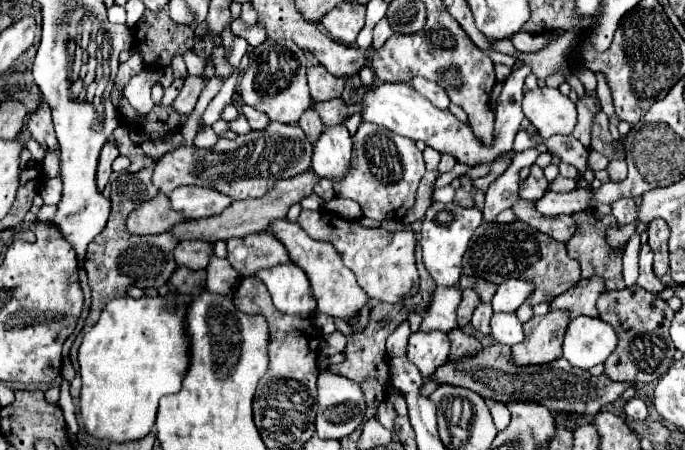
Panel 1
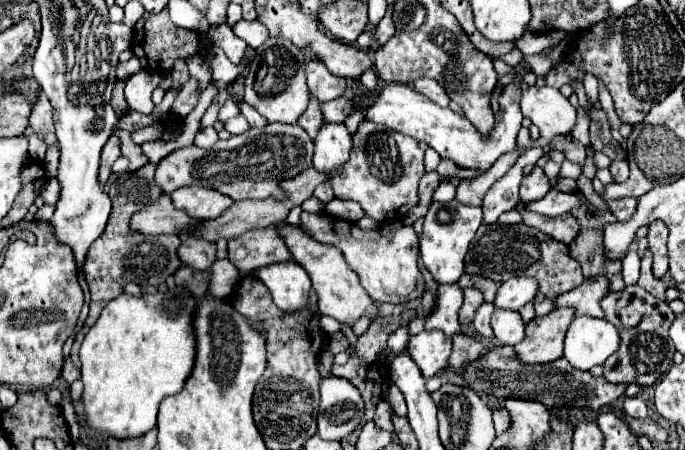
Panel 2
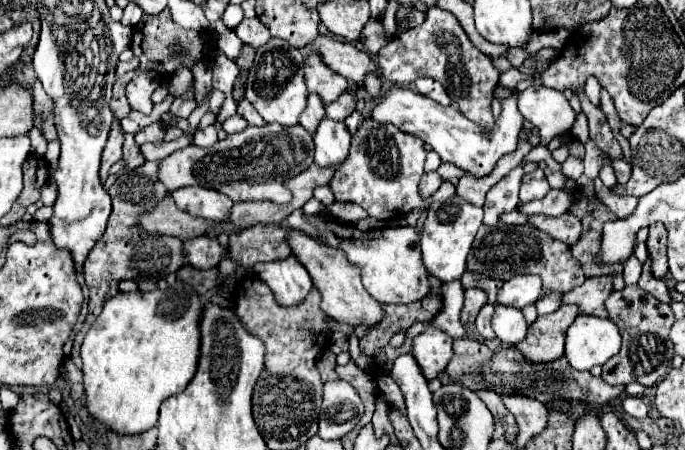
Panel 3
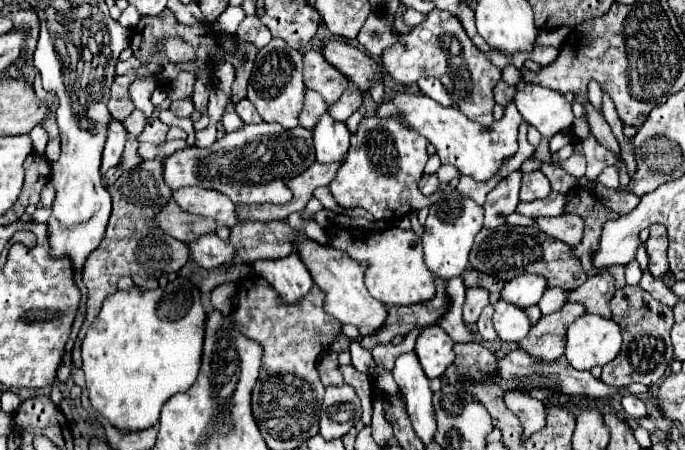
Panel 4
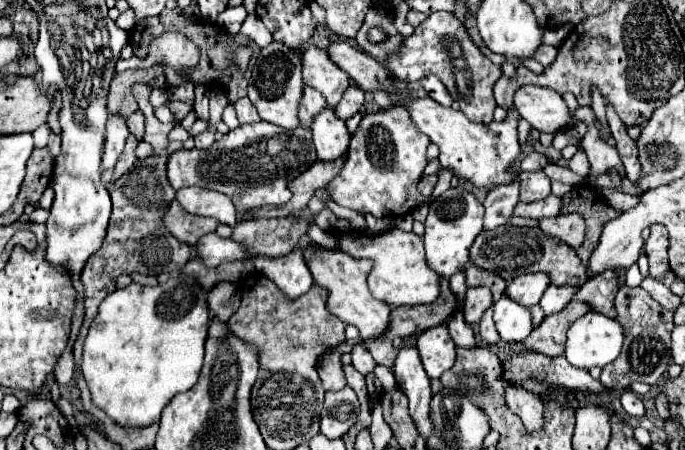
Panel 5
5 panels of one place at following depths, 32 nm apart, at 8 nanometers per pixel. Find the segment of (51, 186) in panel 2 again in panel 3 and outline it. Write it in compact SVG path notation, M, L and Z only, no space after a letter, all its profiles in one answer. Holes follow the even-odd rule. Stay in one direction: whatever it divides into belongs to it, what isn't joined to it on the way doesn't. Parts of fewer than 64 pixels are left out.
M48 180L48 182L44 184L44 188L42 188L42 198L40 198L42 204L44 204L44 206L52 206L54 200L56 200L56 192L58 192L58 190L56 190L56 184L54 184L52 180Z

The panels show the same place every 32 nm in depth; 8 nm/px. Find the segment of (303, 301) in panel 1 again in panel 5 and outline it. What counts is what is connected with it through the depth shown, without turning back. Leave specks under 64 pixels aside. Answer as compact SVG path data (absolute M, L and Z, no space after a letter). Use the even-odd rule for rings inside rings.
M296 248L282 258L256 258L254 266L260 274L268 276L288 298L300 298L314 284L304 258L304 248Z

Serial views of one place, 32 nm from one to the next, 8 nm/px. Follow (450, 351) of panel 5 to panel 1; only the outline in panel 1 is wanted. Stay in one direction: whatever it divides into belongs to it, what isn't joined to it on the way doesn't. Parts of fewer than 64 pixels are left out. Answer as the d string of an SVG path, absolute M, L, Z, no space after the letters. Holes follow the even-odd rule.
M416 332L410 336L408 342L408 358L412 364L418 366L424 378L430 378L436 368L448 362L450 354L450 340L444 332Z

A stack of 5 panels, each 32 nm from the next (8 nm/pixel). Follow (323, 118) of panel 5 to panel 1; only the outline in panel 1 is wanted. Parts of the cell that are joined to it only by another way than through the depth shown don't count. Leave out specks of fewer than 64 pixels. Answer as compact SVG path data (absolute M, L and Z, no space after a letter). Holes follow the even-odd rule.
M344 124L324 126L320 138L314 144L312 168L322 178L342 178L348 172L352 152L352 138Z

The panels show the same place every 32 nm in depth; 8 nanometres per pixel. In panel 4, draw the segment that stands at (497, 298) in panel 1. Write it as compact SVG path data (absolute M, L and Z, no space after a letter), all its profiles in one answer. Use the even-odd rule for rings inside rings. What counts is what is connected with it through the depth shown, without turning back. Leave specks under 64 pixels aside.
M524 274L524 276L516 276L514 280L506 282L506 286L502 290L502 298L512 304L518 304L522 308L528 308L528 306L538 304L544 290L546 290L544 276Z

